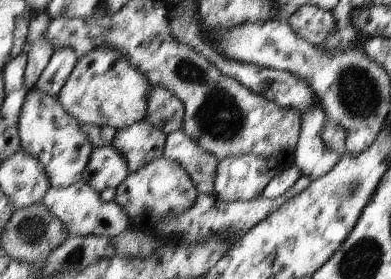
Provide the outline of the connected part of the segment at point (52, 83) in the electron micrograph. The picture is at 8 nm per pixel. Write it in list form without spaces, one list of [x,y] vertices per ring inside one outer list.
[[[63,47],[63,49],[54,51],[47,67],[37,79],[35,89],[51,97],[58,97],[61,89],[68,83],[68,77],[72,75],[78,60],[77,54],[71,47]]]

